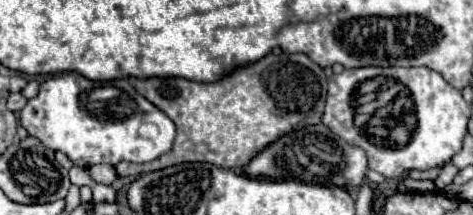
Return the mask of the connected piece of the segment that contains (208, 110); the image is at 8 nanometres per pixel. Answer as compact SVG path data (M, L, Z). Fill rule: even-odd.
M267 54L259 62L243 66L211 84L185 78L129 78L129 82L141 96L161 108L177 128L173 148L157 160L149 164L121 162L115 166L119 176L131 178L183 162L209 162L229 170L245 168L253 156L285 136L285 132L319 124L327 96L323 68L305 54Z

